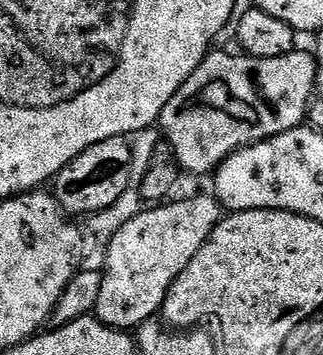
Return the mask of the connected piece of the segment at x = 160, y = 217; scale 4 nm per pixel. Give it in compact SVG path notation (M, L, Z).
M213 195L174 201L130 216L111 239L94 313L104 325L131 331L153 319L163 309L166 294L178 274L193 260L222 218L219 201Z

